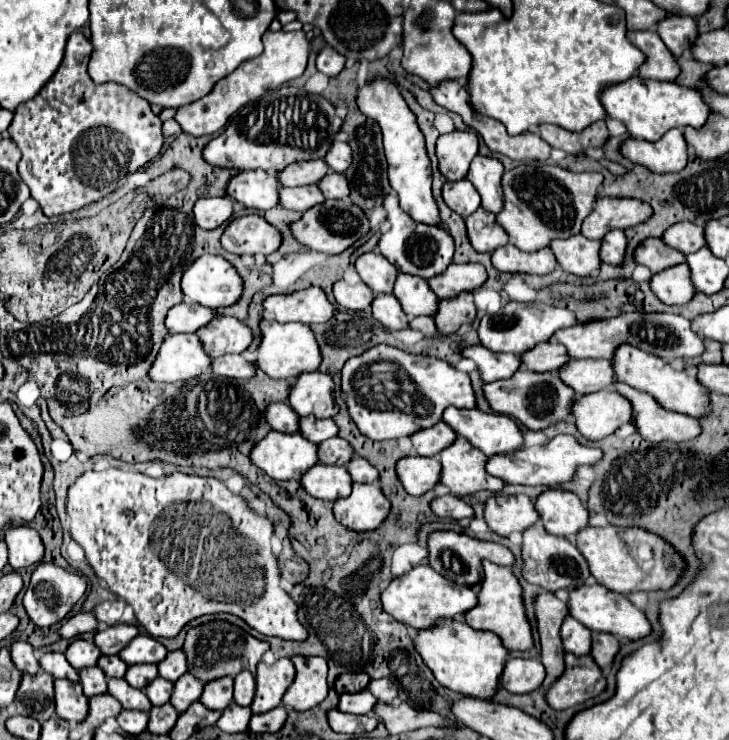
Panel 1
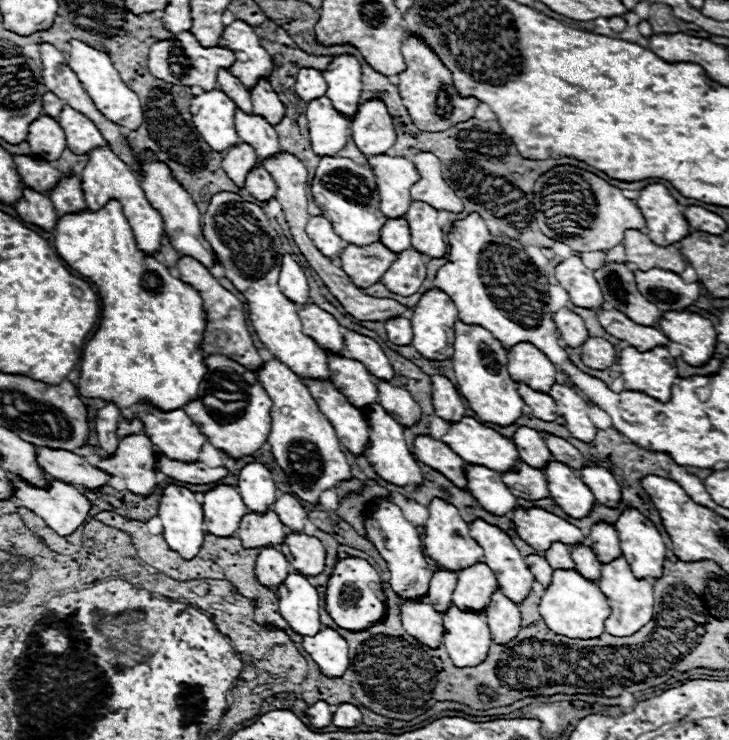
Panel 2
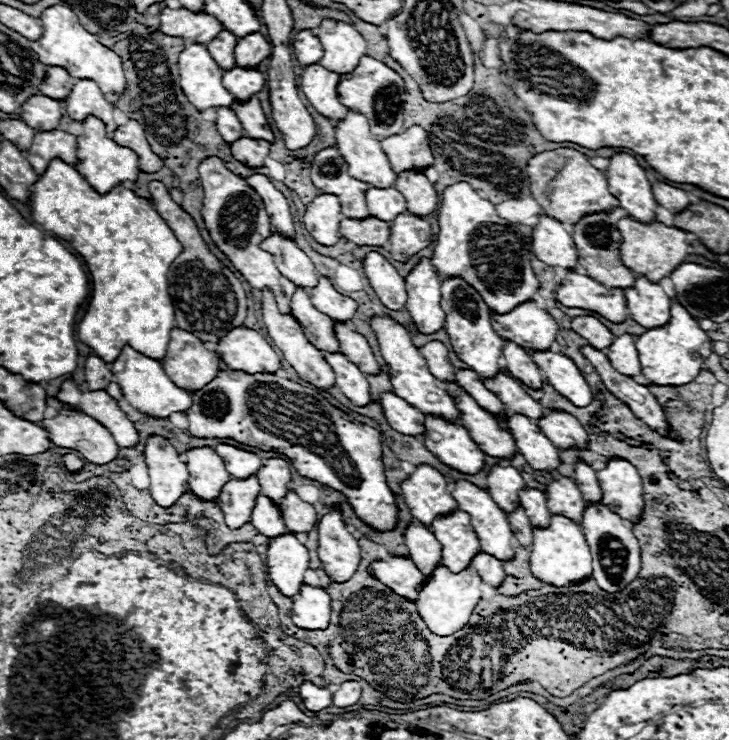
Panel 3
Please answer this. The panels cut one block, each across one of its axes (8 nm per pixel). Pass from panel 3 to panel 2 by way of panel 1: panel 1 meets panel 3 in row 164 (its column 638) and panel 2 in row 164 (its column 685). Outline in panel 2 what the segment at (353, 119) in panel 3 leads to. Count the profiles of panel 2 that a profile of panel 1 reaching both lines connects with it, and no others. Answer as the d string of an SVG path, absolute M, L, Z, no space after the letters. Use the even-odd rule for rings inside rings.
M370 156L368 166L376 176L380 188L380 210L386 218L406 216L410 198L410 188L420 180L416 166L404 156Z

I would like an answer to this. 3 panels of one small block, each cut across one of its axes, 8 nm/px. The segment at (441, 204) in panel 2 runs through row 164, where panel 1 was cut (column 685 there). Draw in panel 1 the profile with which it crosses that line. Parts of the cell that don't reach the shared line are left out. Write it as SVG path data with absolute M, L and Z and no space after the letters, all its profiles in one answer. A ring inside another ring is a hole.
M616 382L616 390L622 396L628 396L628 400L632 400L632 408L636 408L634 424L644 440L658 444L666 440L684 442L700 436L702 426L696 418L678 412L668 412L660 408L660 404L652 400L652 396L648 396L646 392L636 392L634 388L628 388L628 384Z

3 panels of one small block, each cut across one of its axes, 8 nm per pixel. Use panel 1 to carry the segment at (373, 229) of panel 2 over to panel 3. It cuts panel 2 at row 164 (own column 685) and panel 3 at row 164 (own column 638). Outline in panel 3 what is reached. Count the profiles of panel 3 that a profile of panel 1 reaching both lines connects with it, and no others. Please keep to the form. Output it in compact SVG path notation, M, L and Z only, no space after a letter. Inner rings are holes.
M324 148L314 156L310 180L320 192L338 196L346 218L364 220L370 216L366 206L366 190L370 186L348 174L348 164L336 148Z

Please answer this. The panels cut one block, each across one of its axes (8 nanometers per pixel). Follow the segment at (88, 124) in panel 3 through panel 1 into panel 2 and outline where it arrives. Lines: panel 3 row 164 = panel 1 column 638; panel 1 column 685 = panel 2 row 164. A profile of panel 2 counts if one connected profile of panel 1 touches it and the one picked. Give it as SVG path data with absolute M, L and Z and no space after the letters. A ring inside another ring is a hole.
M108 146L94 148L92 152L88 152L88 156L90 156L90 160L88 160L86 168L80 172L86 206L90 210L100 210L108 200L112 200L112 198L118 200L122 204L124 216L126 216L126 220L128 220L128 224L136 236L138 248L144 250L146 254L154 254L156 250L160 250L160 240L164 234L164 222L162 222L160 212L156 208L152 208L152 204L148 202L136 174Z

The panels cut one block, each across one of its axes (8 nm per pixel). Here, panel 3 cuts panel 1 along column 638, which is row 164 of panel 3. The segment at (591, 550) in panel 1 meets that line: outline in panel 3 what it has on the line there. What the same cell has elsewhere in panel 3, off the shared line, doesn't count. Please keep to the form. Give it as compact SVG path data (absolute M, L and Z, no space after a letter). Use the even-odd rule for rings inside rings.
M558 148L534 156L526 166L526 174L530 180L530 192L542 206L544 214L560 220L562 224L576 224L586 214L620 208L618 200L608 192L608 178L596 170L584 154L572 148Z

